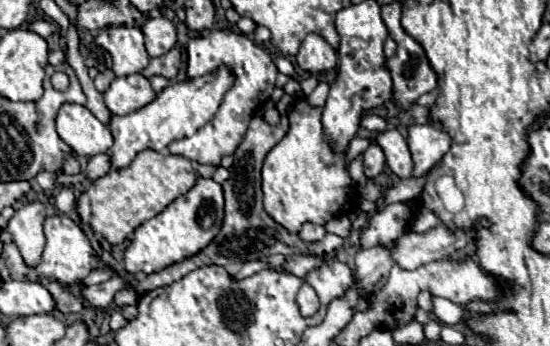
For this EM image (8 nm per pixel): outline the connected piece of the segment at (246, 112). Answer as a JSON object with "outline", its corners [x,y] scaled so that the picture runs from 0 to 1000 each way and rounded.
{"outline":[[[384,84],[376,101],[351,107],[340,130],[340,165],[344,165],[340,171],[340,217],[344,223],[387,211],[402,188],[413,188],[427,217],[427,240],[413,263],[395,332],[373,367],[365,367],[355,390],[315,408],[307,419],[307,436],[311,436],[311,448],[325,448],[325,454],[336,454],[355,471],[373,471],[373,477],[395,483],[402,471],[402,454],[424,448],[431,419],[442,408],[453,350],[460,344],[467,315],[475,315],[478,298],[493,280],[493,269],[500,257],[500,223],[507,205],[504,205],[500,182],[493,176],[493,165],[475,136],[467,136],[445,101],[431,101],[420,90]]]}

